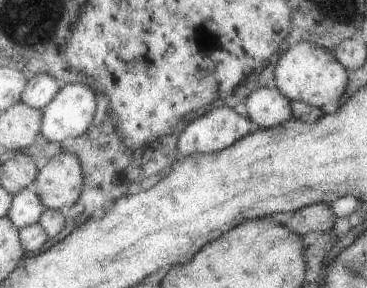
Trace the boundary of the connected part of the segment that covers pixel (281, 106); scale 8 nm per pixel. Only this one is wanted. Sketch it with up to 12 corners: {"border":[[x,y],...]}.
{"border":[[273,85],[257,88],[240,105],[254,126],[271,128],[291,116]]}

